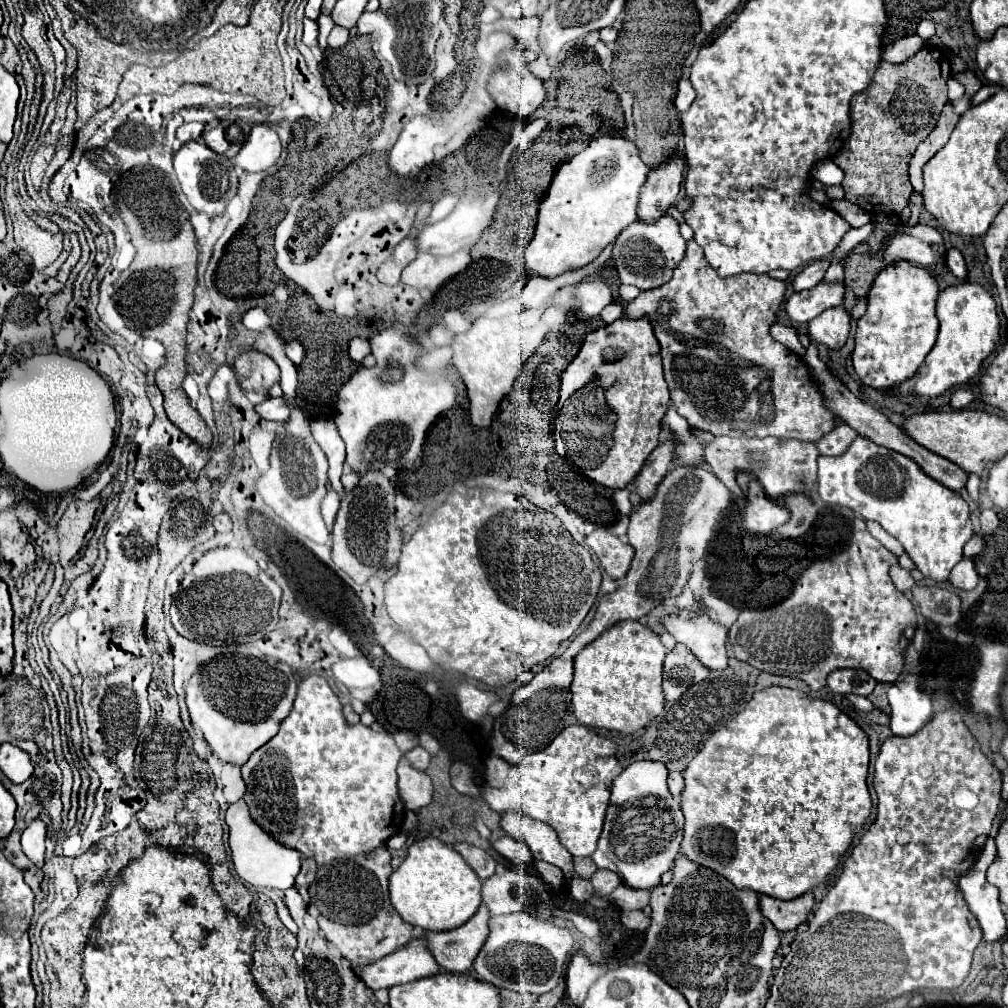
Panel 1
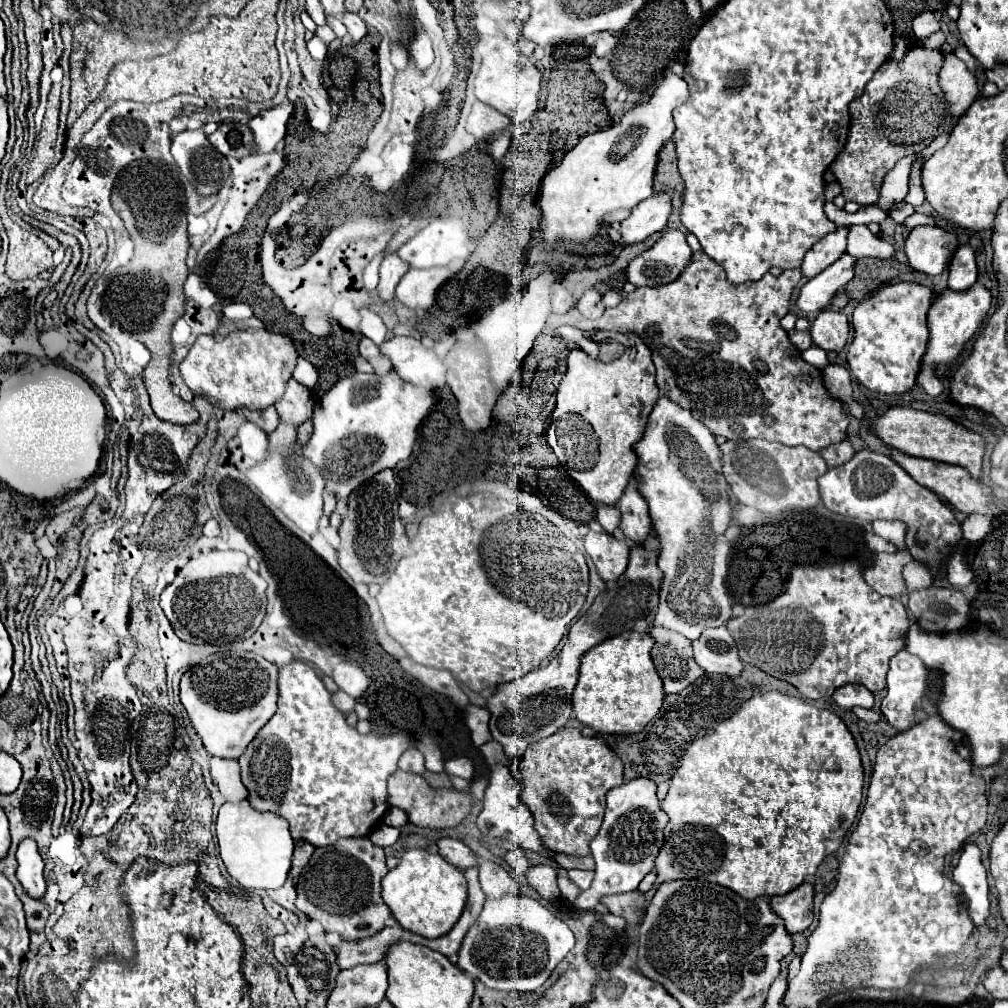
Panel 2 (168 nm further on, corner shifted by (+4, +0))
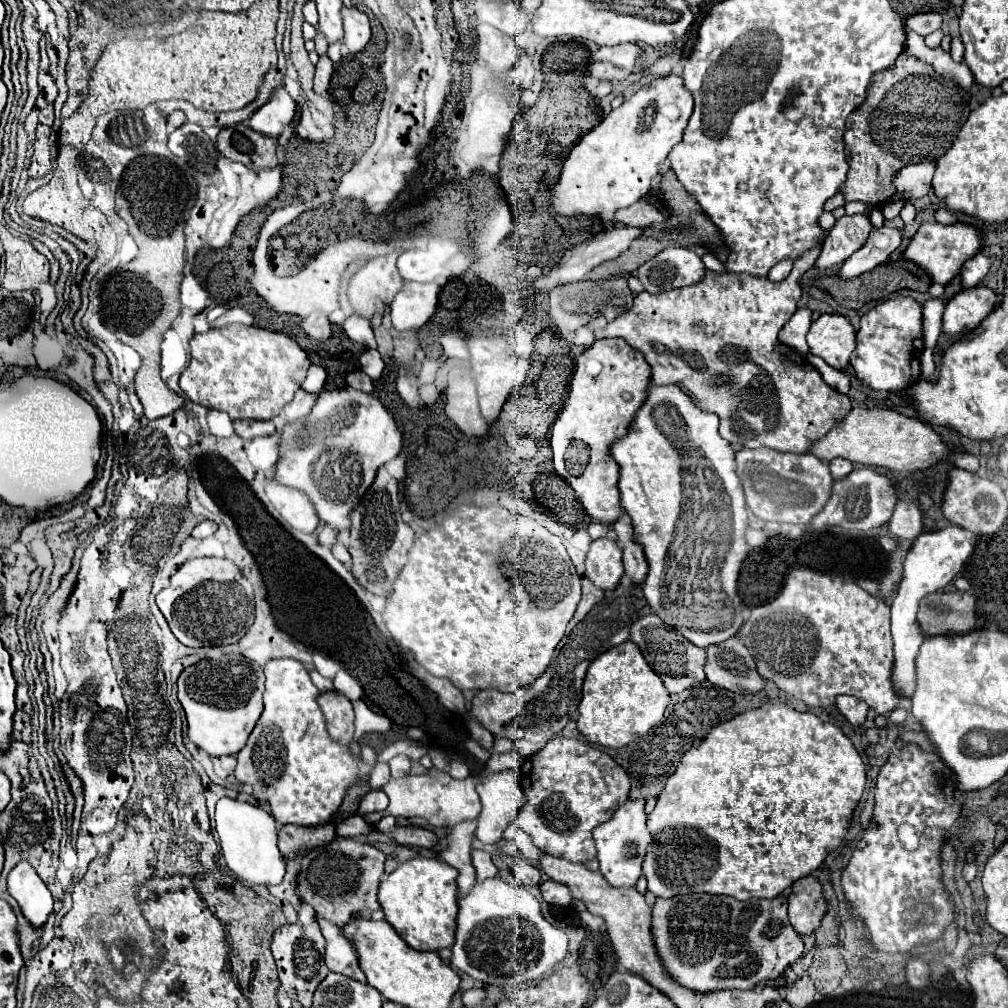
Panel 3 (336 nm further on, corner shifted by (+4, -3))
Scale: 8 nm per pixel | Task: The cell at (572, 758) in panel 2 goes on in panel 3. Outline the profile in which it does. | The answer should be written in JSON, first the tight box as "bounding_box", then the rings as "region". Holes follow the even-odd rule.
{"bounding_box":[517,737,629,863],"region":[[[553,737],[541,751],[529,757],[531,761],[531,789],[527,789],[527,803],[517,817],[517,825],[531,835],[533,843],[547,855],[561,855],[575,863],[585,863],[595,857],[595,841],[591,831],[609,819],[613,811],[627,801],[629,795],[629,775],[615,763],[607,753],[581,743],[579,739]]]}

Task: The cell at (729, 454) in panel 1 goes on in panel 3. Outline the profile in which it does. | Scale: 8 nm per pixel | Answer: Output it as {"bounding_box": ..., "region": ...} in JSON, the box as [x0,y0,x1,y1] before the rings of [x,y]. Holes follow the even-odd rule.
{"bounding_box":[735,447,833,525],"region":[[[771,447],[741,449],[735,453],[737,475],[743,483],[747,507],[763,521],[809,525],[829,499],[833,477],[825,461],[811,453],[779,453]]]}

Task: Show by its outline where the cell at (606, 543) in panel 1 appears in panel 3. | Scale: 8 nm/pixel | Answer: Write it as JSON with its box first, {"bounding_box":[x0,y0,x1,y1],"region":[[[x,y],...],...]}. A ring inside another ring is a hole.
{"bounding_box":[585,537,625,589],"region":[[[607,537],[595,539],[591,543],[585,565],[587,565],[587,577],[599,589],[615,589],[625,573],[621,561],[621,547]]]}

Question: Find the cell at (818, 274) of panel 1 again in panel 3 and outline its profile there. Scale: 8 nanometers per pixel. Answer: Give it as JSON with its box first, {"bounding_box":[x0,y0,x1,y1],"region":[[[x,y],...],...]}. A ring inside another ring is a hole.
{"bounding_box":[815,215,871,269],"region":[[[845,215],[837,219],[835,227],[827,233],[821,253],[815,261],[817,269],[829,269],[841,265],[851,253],[855,253],[865,241],[871,231],[871,223],[867,215]]]}

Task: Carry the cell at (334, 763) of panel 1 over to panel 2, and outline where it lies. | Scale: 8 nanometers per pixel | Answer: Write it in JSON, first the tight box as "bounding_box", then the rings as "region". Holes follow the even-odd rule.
{"bounding_box":[239,660,411,846],"region":[[[299,660],[279,668],[277,676],[279,700],[277,712],[249,742],[239,758],[241,780],[249,790],[249,802],[257,810],[275,810],[289,822],[289,832],[295,840],[307,840],[313,846],[329,846],[339,838],[367,836],[387,812],[387,778],[397,768],[397,760],[411,746],[403,734],[393,736],[361,736],[345,722],[345,716],[335,712],[331,694],[325,690],[315,670]]]}

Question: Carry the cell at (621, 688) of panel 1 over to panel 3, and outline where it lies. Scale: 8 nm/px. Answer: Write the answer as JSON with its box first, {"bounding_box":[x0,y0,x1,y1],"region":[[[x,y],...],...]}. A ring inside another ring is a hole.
{"bounding_box":[577,641,669,749],"region":[[[625,641],[601,653],[589,665],[583,683],[583,699],[579,703],[577,729],[591,743],[619,749],[655,727],[663,719],[667,705],[669,693],[661,679],[657,679],[657,673],[645,663],[639,647],[633,641]]]}

